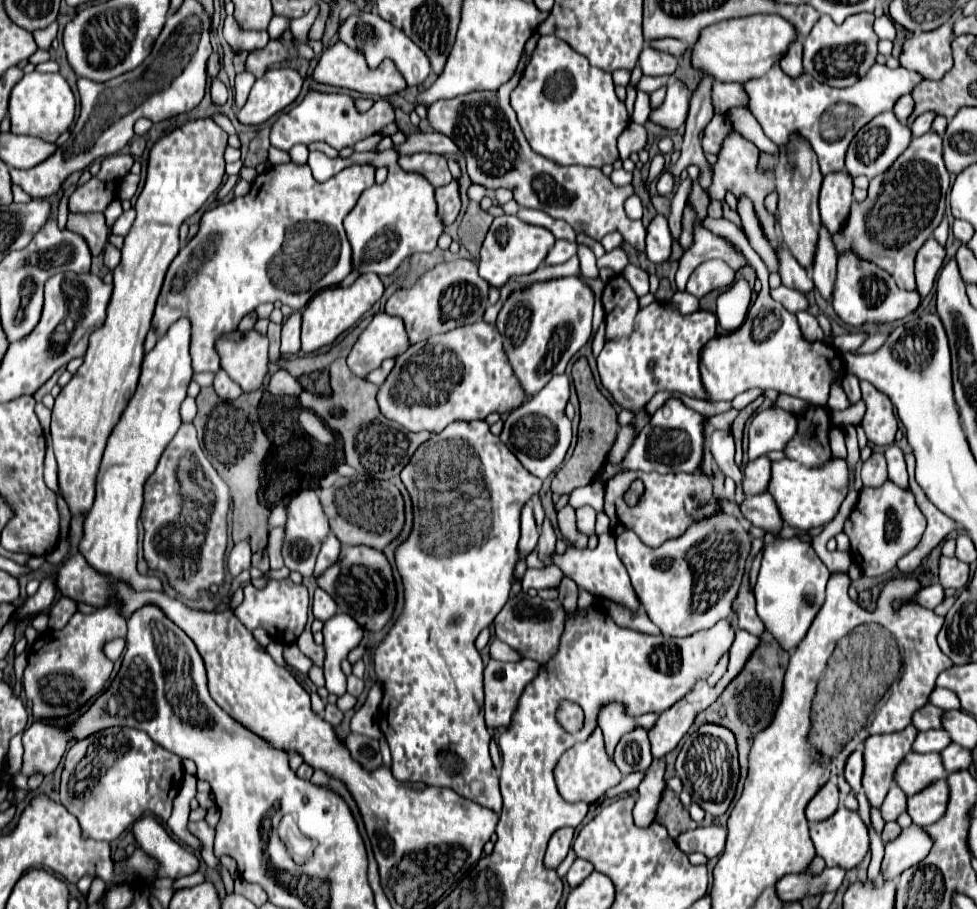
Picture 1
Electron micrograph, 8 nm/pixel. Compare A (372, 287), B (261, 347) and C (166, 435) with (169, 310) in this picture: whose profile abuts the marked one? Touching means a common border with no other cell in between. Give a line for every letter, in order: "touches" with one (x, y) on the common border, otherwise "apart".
A: touches (318, 292)
B: touches (216, 349)
C: touches (190, 338)

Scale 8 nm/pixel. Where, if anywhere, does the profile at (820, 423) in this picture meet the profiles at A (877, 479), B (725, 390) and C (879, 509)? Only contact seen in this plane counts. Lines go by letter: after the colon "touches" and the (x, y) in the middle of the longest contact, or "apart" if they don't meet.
A: apart
B: touches (818, 404)
C: apart

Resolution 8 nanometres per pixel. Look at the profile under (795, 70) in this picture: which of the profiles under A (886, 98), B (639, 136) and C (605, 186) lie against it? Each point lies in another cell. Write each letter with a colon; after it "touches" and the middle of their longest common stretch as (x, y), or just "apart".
A: touches (789, 74)
B: apart
C: apart

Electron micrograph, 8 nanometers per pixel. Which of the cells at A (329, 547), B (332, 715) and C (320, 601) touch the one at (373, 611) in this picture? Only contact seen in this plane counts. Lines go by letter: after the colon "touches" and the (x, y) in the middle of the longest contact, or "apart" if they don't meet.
A: touches (332, 564)
B: apart
C: touches (330, 596)

